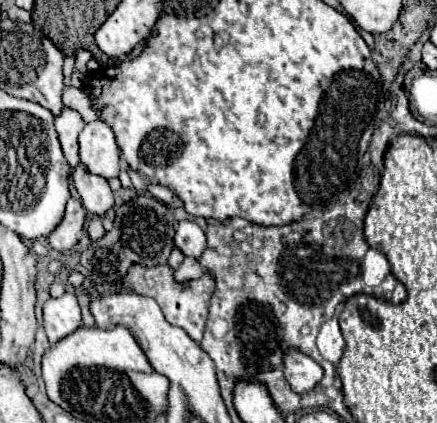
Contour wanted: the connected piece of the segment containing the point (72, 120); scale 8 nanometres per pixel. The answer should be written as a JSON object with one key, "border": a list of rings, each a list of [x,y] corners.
{"border":[[[63,109],[59,117],[55,117],[55,129],[59,133],[59,141],[61,141],[61,149],[63,155],[71,167],[71,171],[75,171],[75,167],[79,165],[79,143],[77,137],[83,129],[83,119],[79,113],[75,113],[73,109]]]}

